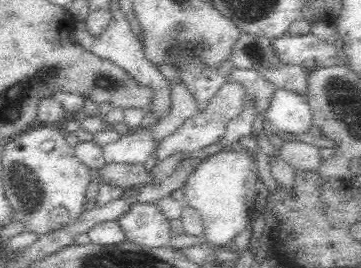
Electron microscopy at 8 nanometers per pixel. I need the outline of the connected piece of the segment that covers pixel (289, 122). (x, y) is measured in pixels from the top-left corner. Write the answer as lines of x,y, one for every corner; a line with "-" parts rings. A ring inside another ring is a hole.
278,89
270,110
265,114
271,126
286,134
304,134
315,126
311,107
304,97

